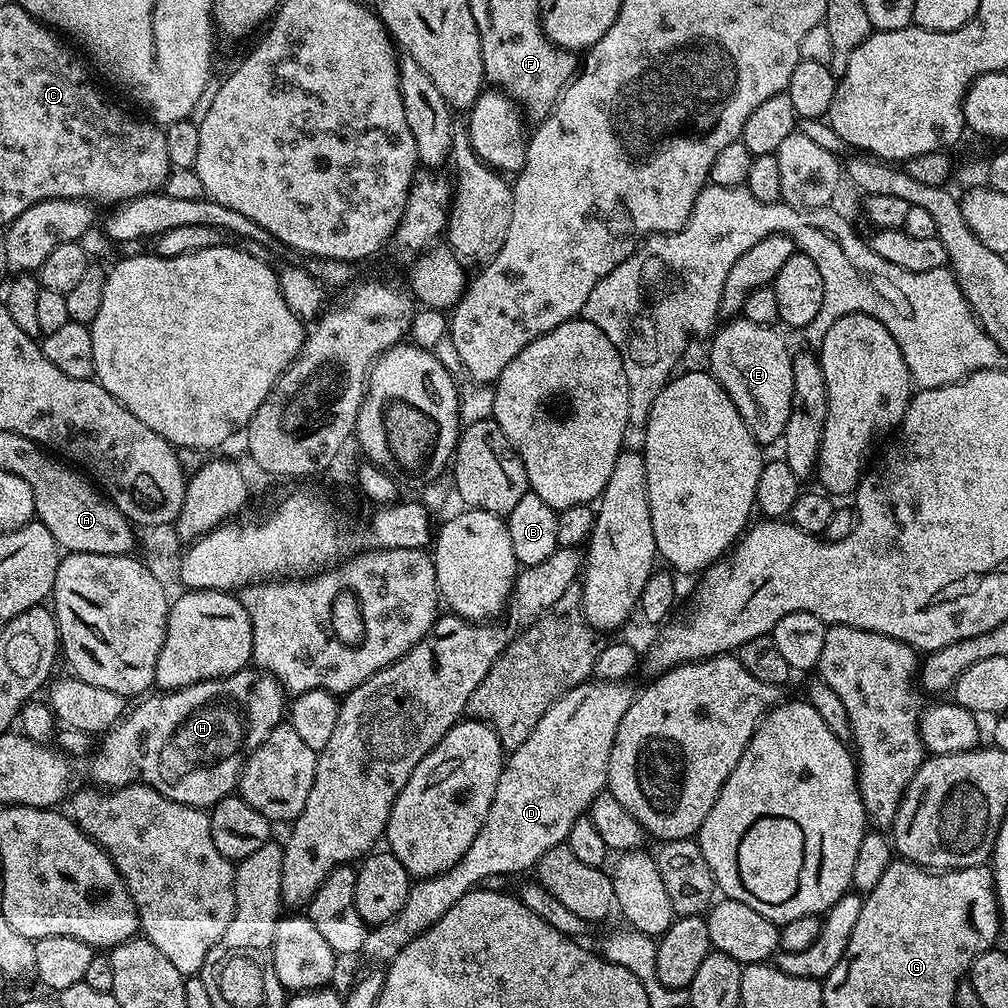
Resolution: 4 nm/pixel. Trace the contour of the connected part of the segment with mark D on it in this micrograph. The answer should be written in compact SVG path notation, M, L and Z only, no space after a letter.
M592 678L574 686L554 701L550 710L546 710L546 714L538 718L538 726L534 726L530 738L526 738L522 746L511 749L510 755L505 759L494 802L490 802L490 814L486 814L486 822L482 822L482 830L478 830L478 838L474 838L470 850L466 850L459 862L450 866L450 870L446 870L441 876L417 879L409 887L402 910L398 910L394 918L369 927L366 938L362 938L359 950L361 957L372 960L368 962L376 966L392 961L411 940L435 926L442 914L446 914L446 910L450 910L450 906L458 902L458 898L488 882L491 876L512 876L515 872L526 871L527 868L528 871L535 869L550 849L559 848L567 841L570 826L574 826L574 822L578 822L578 818L591 809L599 792L605 791L610 750L618 734L618 722L622 722L634 699L634 691L632 692L630 685L631 683L618 680Z

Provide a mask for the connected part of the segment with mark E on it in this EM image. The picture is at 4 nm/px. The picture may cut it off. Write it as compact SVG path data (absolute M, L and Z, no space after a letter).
M732 318L725 324L728 324L725 328L717 327L711 337L707 367L726 394L730 394L730 402L742 414L742 422L746 422L756 441L761 446L775 440L777 443L786 430L794 398L793 349L788 349L782 333L767 324L755 324L743 318Z

